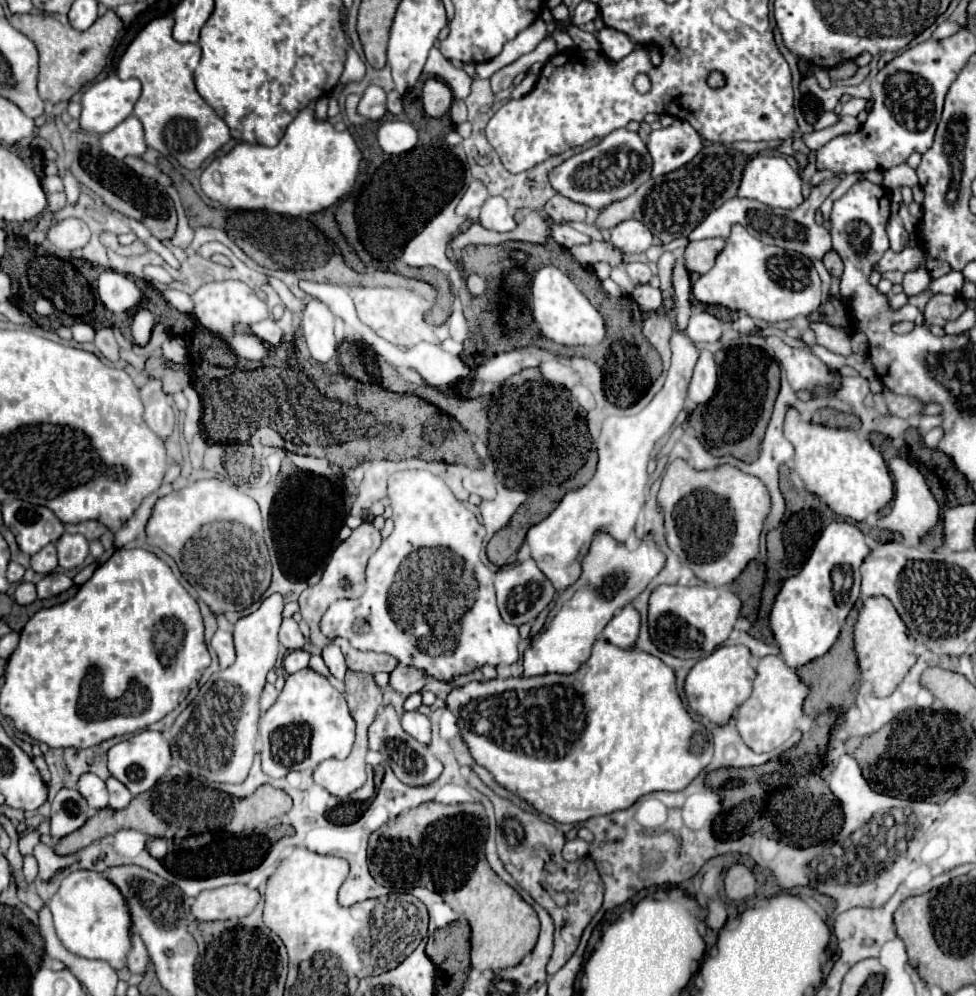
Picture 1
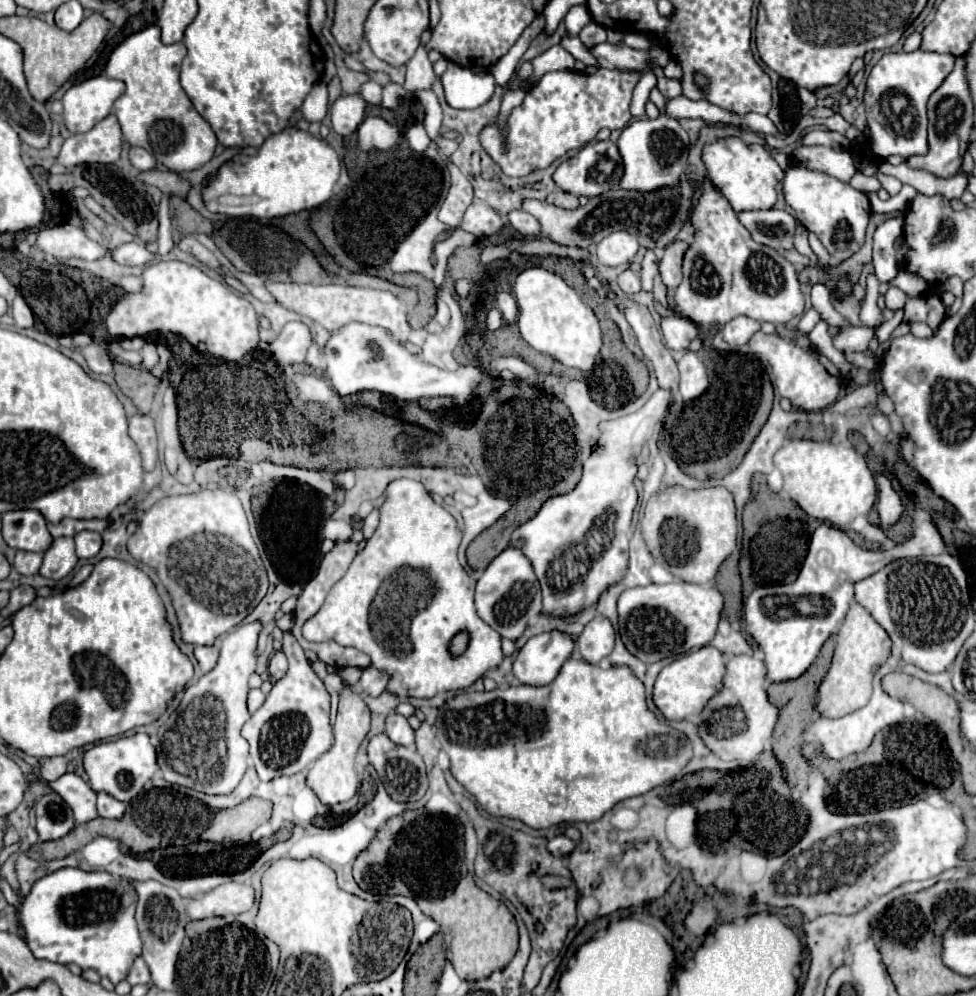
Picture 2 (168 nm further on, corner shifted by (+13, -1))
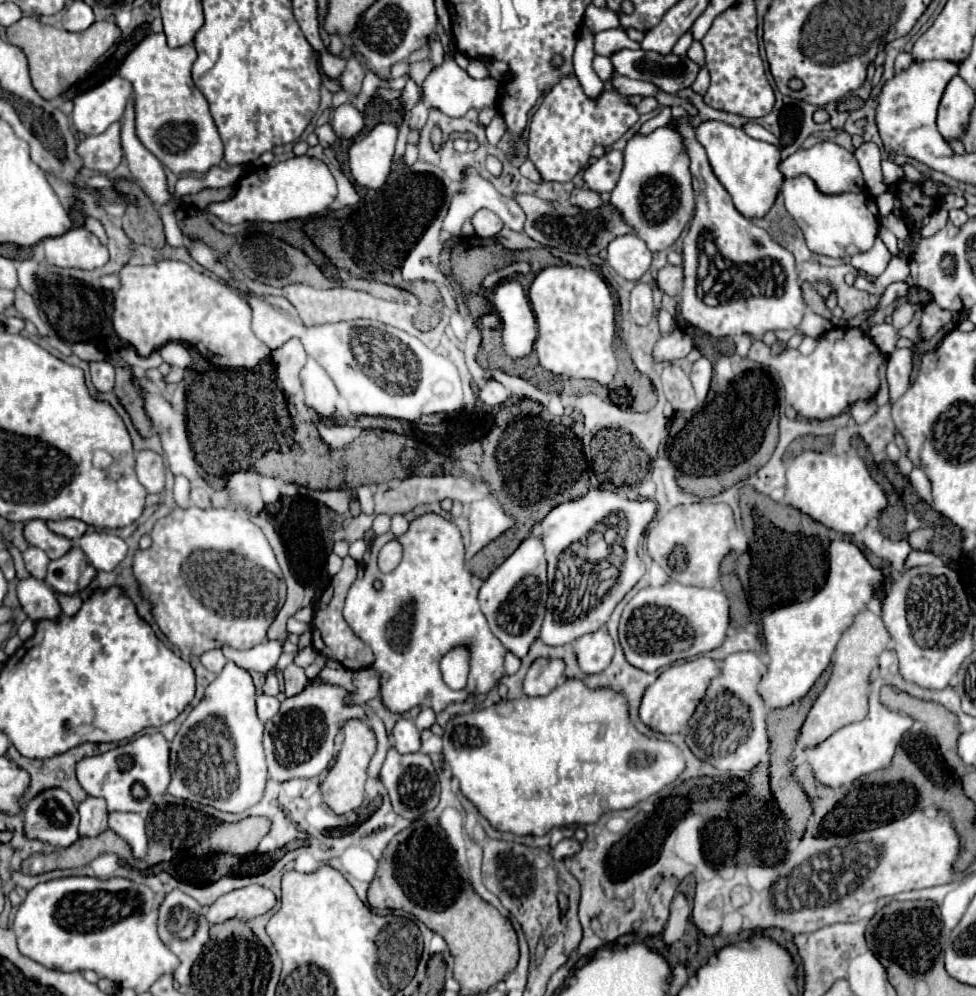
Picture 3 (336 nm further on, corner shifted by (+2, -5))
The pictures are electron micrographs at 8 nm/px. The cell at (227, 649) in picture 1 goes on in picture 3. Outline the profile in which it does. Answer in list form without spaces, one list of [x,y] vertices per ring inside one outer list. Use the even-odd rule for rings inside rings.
[[[213,648],[213,650],[201,654],[201,664],[203,664],[207,670],[215,672],[215,674],[219,674],[219,672],[223,670],[225,662],[227,662],[227,660],[225,660],[225,656],[223,656],[223,652],[221,652],[219,648]]]

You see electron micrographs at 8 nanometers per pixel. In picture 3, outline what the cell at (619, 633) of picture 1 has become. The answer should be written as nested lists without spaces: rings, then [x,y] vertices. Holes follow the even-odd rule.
[[[605,628],[577,638],[573,642],[573,650],[575,650],[577,664],[579,664],[583,674],[603,672],[609,666],[613,654],[615,654],[613,640],[611,640],[611,636],[607,634]]]

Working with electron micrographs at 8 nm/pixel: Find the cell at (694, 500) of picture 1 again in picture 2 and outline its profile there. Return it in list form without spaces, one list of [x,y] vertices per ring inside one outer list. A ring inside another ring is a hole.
[[[674,486],[654,494],[644,510],[642,534],[658,562],[666,562],[672,574],[692,584],[712,584],[720,564],[736,550],[738,520],[734,496],[724,486],[688,490]]]

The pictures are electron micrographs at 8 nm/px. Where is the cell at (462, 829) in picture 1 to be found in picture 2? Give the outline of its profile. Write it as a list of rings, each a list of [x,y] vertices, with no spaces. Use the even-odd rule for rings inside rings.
[[[404,810],[402,814],[390,818],[386,826],[372,838],[368,848],[360,852],[360,856],[354,862],[354,880],[358,886],[374,896],[394,896],[394,894],[406,894],[414,896],[420,904],[422,912],[430,918],[434,918],[448,934],[450,934],[450,946],[448,946],[448,960],[452,962],[454,970],[460,978],[466,980],[480,980],[490,976],[494,970],[504,968],[518,950],[518,924],[504,902],[496,900],[488,892],[480,890],[474,884],[472,874],[466,868],[464,862],[464,832],[456,818],[450,818],[446,814],[432,814],[426,810]]]

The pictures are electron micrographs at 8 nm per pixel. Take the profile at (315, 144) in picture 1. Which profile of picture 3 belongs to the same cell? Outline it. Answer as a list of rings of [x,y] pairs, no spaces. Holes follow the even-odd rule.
[[[295,156],[291,160],[279,162],[269,168],[257,168],[251,174],[243,176],[237,186],[237,194],[231,200],[207,206],[205,212],[217,216],[229,224],[241,224],[247,220],[261,222],[285,222],[291,218],[307,218],[329,208],[337,196],[335,180],[329,168],[309,156]]]

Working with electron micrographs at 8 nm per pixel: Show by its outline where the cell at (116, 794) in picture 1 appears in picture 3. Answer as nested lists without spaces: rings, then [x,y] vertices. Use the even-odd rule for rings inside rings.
[[[113,812],[109,814],[109,830],[121,836],[129,846],[137,860],[143,860],[147,854],[147,834],[145,834],[145,818],[133,812]]]

